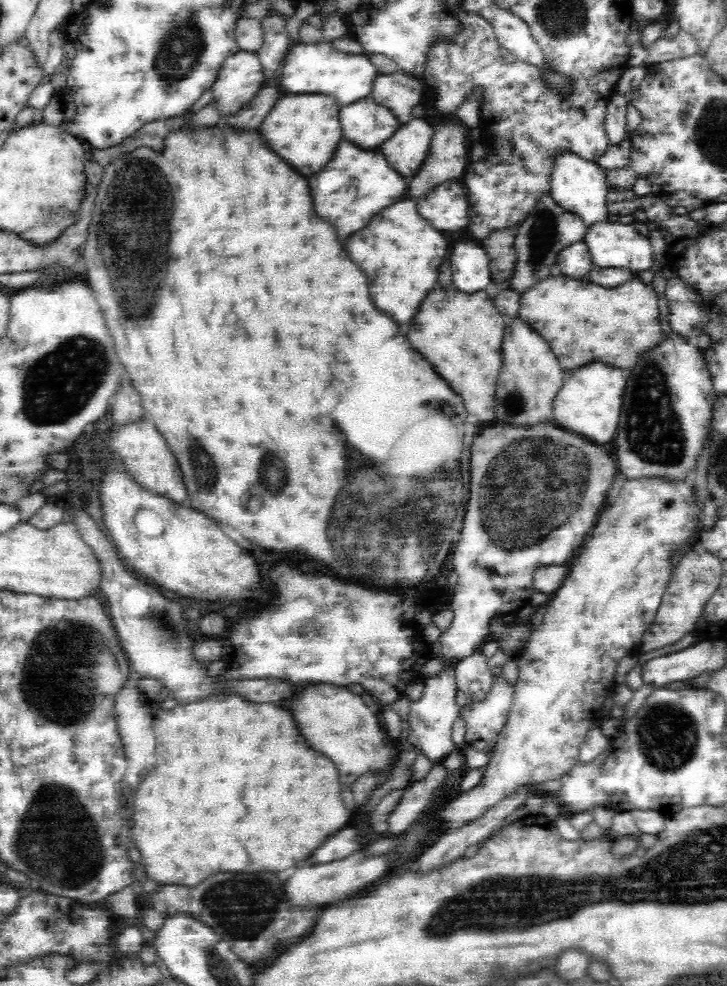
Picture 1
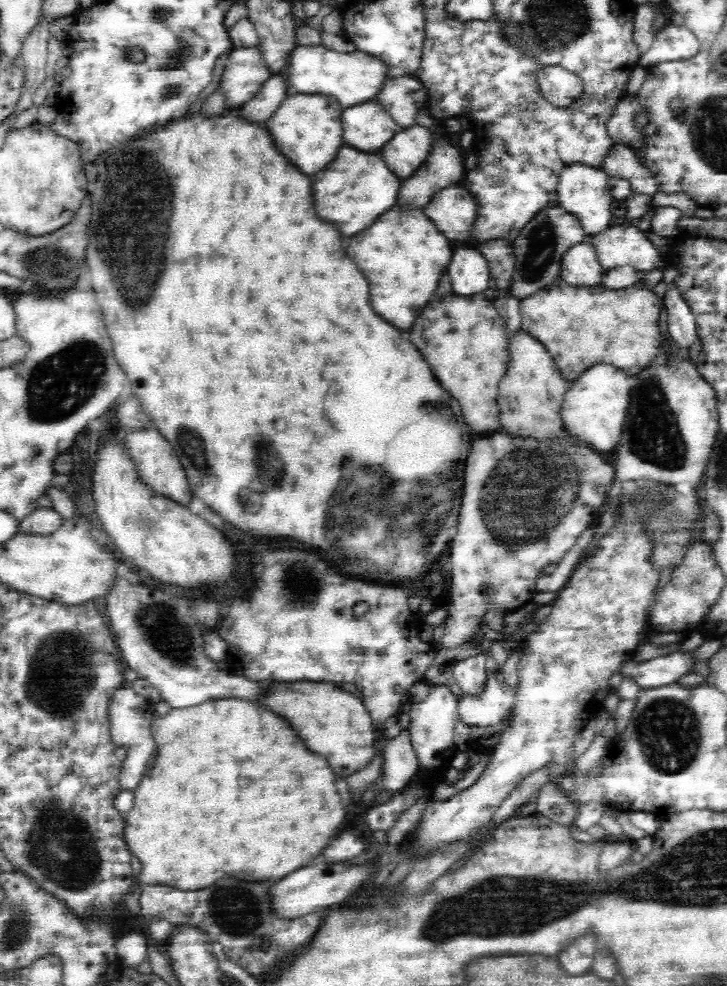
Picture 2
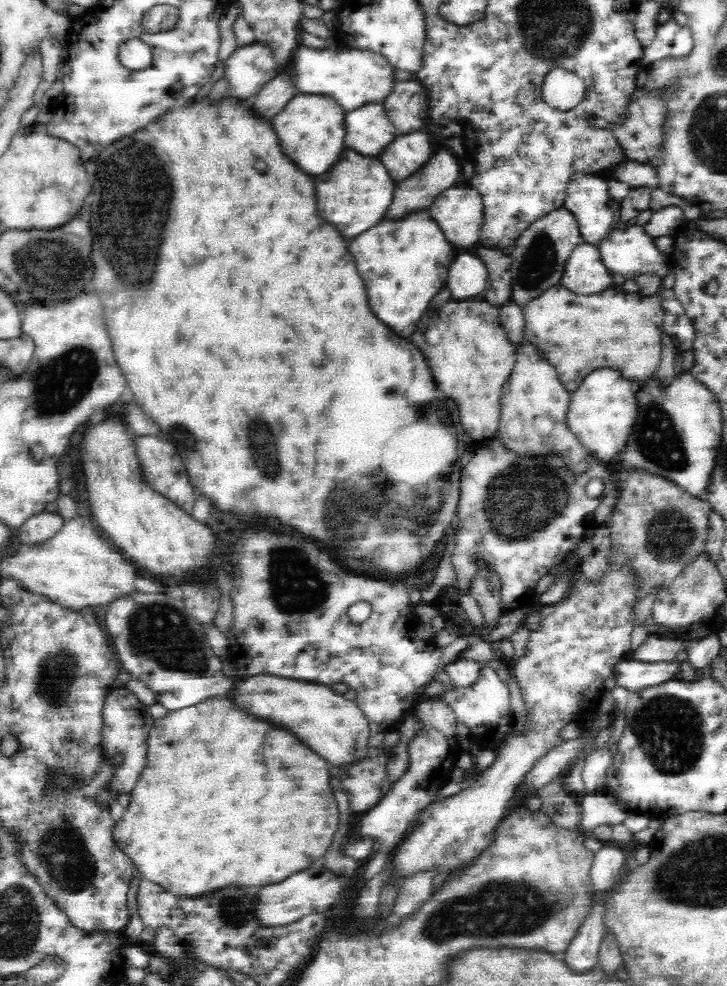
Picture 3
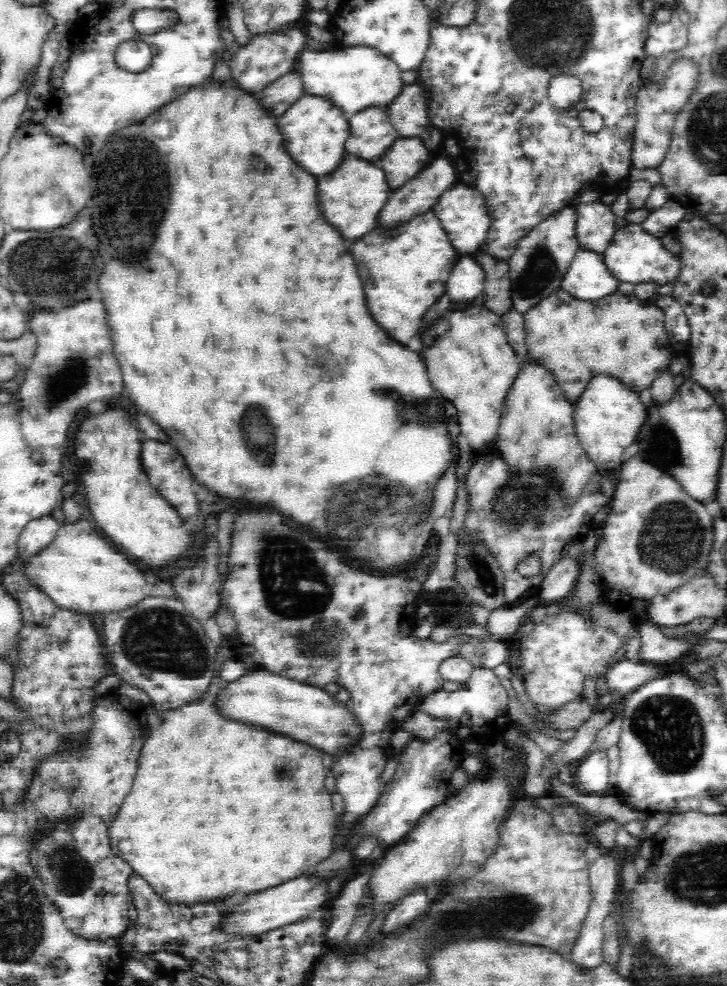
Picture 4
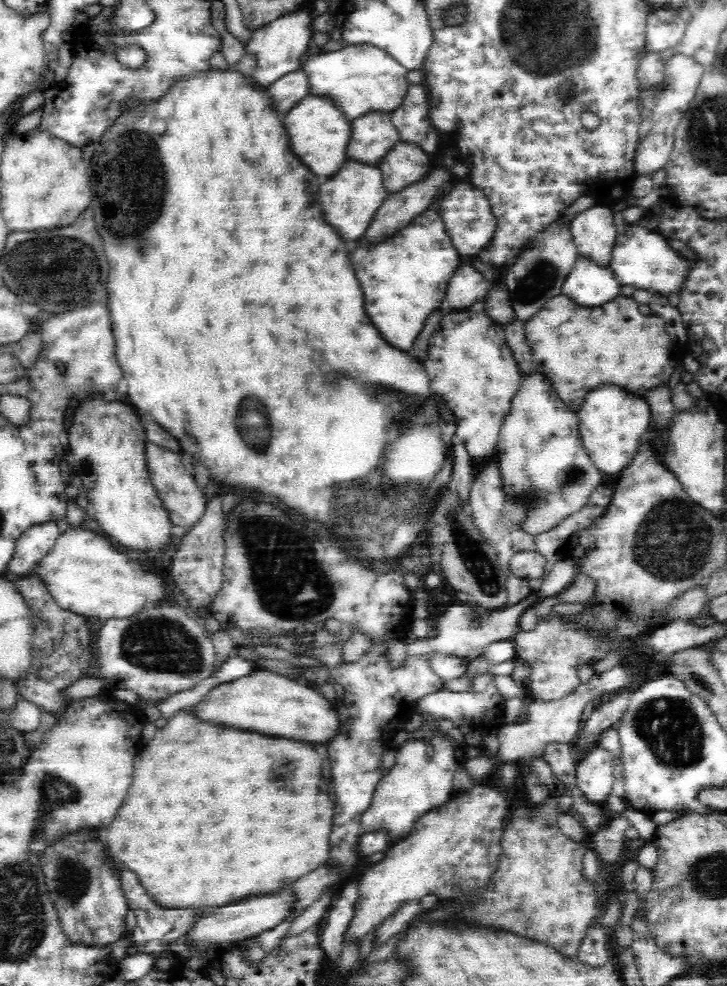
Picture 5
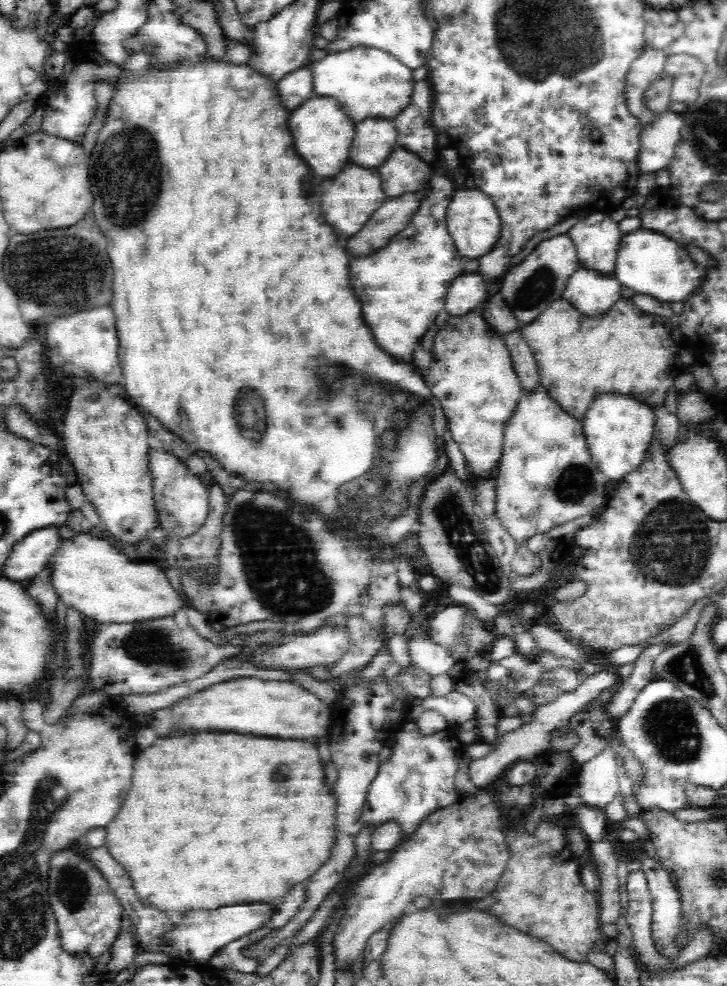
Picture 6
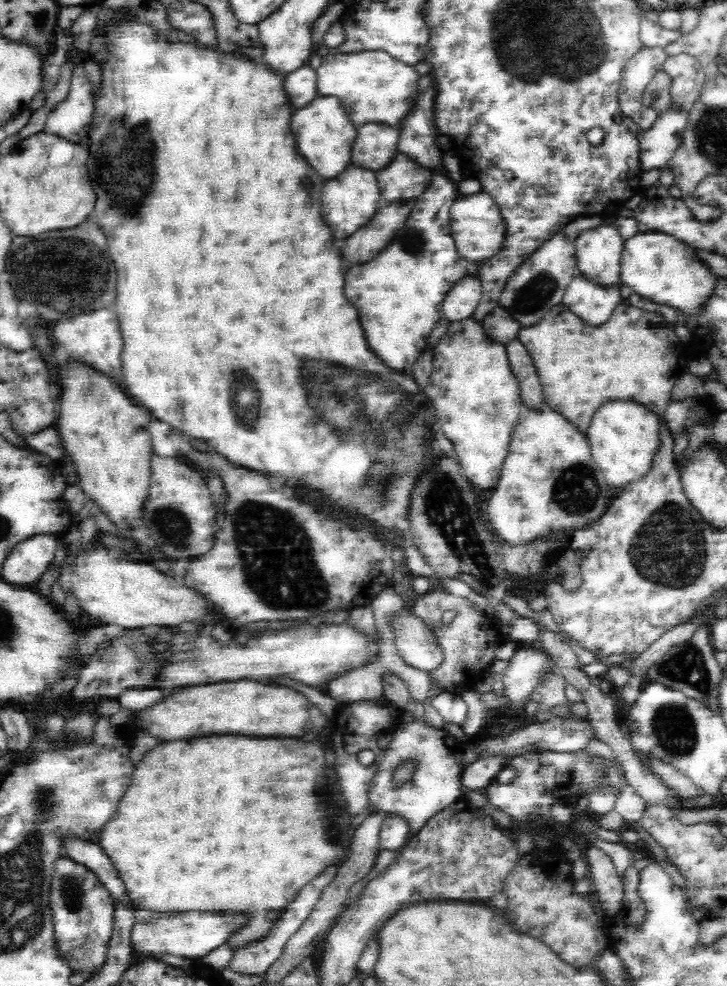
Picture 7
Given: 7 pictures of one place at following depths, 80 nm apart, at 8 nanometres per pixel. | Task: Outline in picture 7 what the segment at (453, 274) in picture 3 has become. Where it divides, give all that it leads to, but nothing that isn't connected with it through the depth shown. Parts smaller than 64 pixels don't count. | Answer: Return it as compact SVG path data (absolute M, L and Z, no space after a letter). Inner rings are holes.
M477 276L464 277L453 284L442 306L442 314L446 316L446 320L452 323L473 317L481 300L482 288Z

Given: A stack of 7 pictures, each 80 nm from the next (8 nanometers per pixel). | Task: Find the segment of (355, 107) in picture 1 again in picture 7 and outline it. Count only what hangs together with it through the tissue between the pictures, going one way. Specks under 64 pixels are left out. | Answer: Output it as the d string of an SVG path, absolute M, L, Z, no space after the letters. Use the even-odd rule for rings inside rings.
M364 124L358 128L358 142L352 148L351 164L378 172L398 153L399 131L389 125Z

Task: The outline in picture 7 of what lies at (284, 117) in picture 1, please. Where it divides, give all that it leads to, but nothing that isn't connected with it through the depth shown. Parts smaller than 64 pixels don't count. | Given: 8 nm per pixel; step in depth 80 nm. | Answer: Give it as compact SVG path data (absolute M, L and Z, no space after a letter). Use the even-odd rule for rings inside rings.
M338 97L316 98L308 106L300 108L292 116L292 134L296 138L298 152L322 178L336 178L351 164L350 154L356 140L356 126L346 116Z

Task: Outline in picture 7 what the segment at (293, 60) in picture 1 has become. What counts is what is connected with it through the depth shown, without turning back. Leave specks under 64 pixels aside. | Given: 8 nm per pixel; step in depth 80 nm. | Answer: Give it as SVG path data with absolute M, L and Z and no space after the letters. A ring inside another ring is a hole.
M384 51L328 54L321 58L316 74L318 94L338 97L356 126L371 122L398 130L401 121L417 104L420 74L414 66L392 58Z

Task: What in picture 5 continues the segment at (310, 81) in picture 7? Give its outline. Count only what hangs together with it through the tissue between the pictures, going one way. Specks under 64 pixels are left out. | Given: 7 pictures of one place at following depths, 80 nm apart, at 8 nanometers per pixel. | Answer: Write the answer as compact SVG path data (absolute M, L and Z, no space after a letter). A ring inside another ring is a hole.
M303 68L290 72L273 82L268 88L269 98L278 112L292 110L304 96L309 94L308 75Z

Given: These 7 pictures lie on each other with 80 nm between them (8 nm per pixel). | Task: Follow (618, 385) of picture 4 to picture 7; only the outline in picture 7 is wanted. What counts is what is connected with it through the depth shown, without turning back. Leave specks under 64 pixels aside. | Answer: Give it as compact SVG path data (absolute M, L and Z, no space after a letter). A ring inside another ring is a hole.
M612 401L598 408L587 430L587 440L596 466L612 491L644 477L660 449L661 417L634 401Z

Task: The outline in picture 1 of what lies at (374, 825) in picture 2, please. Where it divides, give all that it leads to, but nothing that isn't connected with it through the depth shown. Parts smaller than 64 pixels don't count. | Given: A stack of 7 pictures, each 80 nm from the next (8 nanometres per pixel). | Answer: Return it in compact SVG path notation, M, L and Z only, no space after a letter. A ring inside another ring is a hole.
M446 669L432 678L423 680L425 688L423 696L411 701L409 712L408 743L423 754L428 760L440 763L449 755L458 750L452 741L452 726L459 717L459 706L456 703L455 669Z

